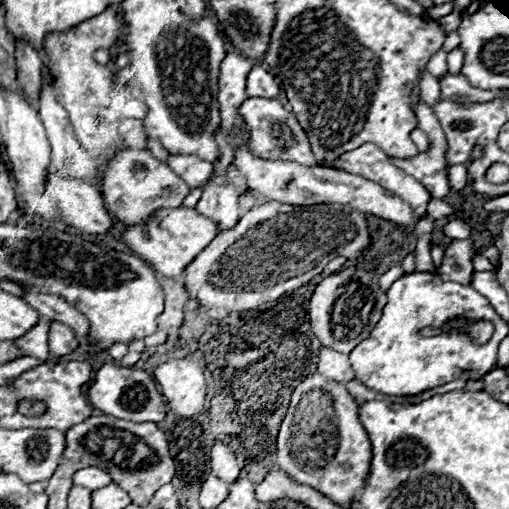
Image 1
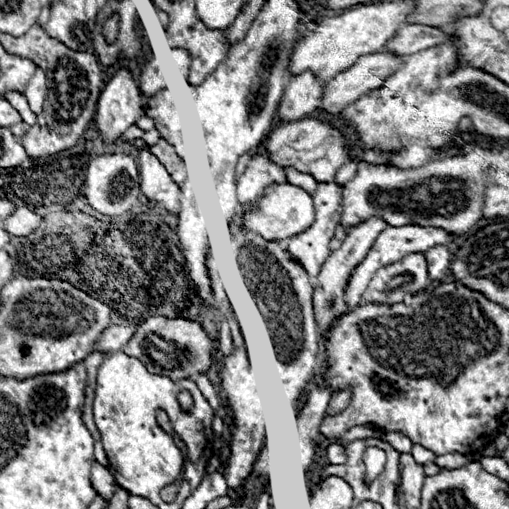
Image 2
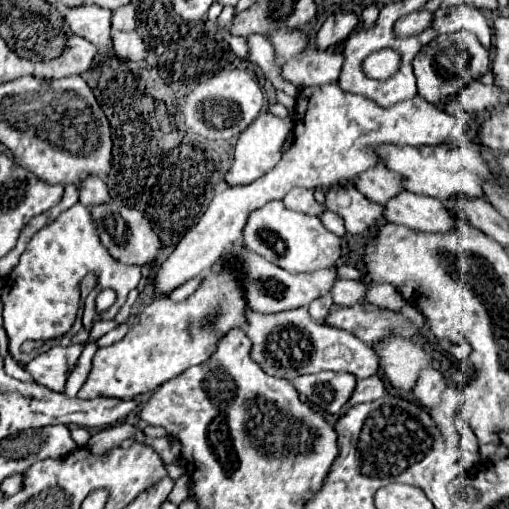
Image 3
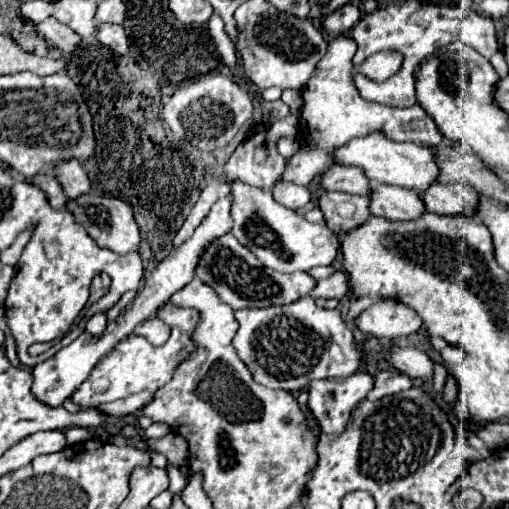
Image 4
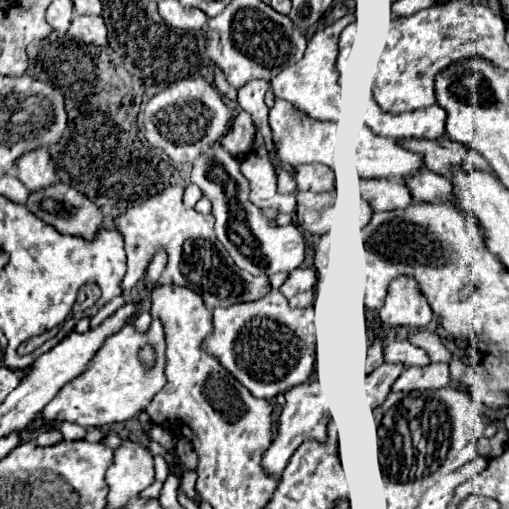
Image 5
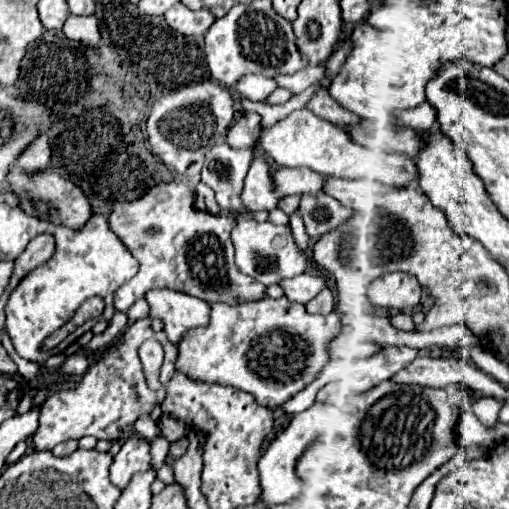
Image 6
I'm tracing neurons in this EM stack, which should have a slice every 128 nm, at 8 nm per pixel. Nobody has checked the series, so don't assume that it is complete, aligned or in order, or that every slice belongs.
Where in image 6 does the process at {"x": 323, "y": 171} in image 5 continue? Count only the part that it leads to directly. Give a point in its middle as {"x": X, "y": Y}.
{"x": 289, "y": 180}

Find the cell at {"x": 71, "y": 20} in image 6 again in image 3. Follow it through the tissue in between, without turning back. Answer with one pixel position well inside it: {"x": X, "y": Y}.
{"x": 130, "y": 46}

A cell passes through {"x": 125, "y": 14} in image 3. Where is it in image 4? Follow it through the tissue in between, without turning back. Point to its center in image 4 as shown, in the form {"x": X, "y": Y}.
{"x": 113, "y": 11}

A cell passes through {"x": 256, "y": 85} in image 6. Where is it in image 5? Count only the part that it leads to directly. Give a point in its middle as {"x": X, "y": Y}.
{"x": 251, "y": 98}

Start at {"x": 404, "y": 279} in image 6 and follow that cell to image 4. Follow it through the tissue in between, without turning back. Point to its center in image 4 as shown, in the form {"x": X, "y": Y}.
{"x": 391, "y": 319}

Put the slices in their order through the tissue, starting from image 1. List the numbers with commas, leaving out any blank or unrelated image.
1, 2, 3, 4, 5, 6

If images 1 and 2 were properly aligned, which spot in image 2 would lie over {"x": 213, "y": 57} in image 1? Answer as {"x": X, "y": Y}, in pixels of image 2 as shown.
{"x": 464, "y": 219}

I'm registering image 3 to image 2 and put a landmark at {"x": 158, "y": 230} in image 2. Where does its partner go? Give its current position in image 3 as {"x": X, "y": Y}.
{"x": 224, "y": 170}

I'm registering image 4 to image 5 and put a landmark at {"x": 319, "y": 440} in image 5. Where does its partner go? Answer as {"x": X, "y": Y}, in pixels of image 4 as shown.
{"x": 336, "y": 440}

